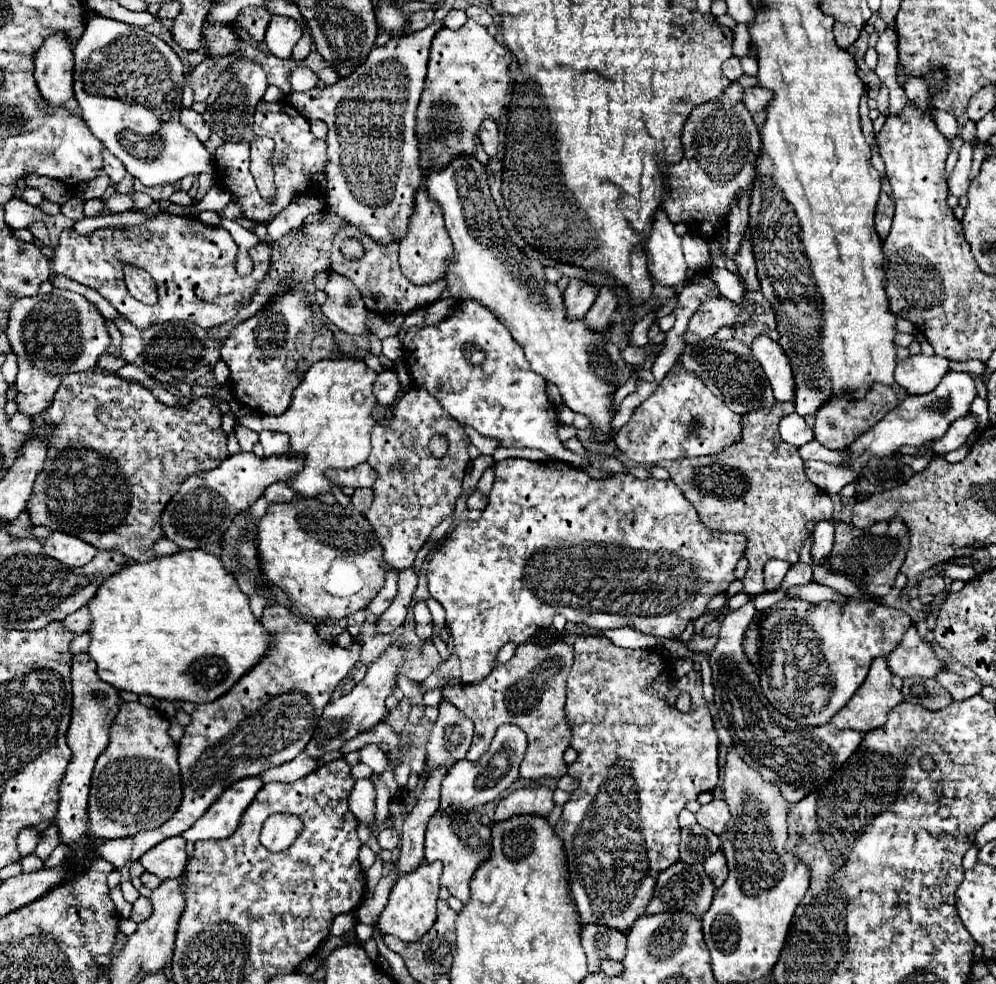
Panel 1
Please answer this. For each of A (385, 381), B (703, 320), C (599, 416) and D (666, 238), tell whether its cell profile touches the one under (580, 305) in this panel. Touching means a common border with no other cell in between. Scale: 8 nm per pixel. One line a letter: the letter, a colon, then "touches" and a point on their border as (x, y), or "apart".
A: apart
B: apart
C: touches (564, 311)
D: apart

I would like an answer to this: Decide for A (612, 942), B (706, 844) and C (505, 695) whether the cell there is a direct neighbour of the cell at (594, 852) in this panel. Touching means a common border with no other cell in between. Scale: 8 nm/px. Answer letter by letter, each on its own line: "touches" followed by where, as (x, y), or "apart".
A: touches (605, 925)
B: touches (678, 843)
C: touches (565, 697)

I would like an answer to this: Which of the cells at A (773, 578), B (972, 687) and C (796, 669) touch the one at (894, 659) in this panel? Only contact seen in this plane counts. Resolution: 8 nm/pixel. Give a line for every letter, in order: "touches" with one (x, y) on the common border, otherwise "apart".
A: apart
B: touches (938, 672)
C: touches (900, 640)

